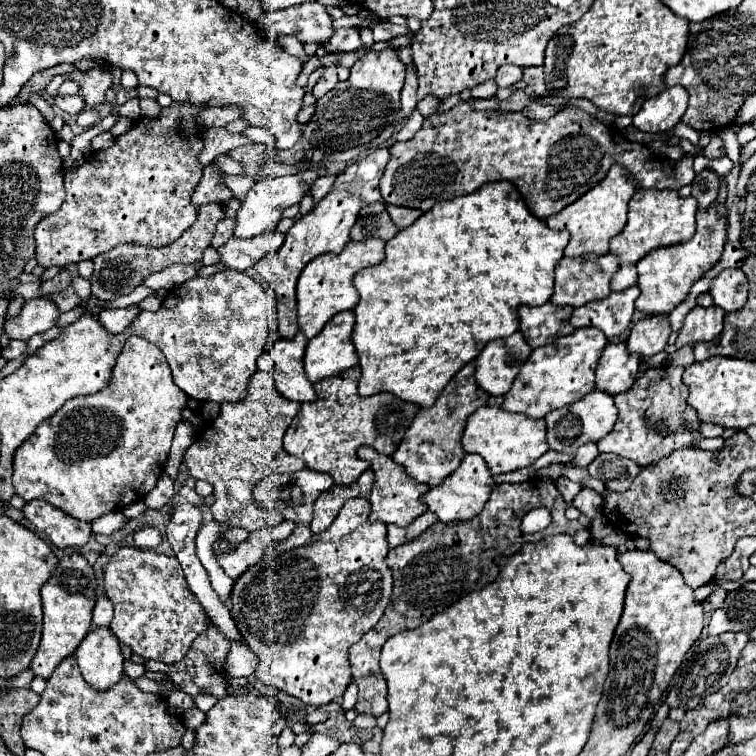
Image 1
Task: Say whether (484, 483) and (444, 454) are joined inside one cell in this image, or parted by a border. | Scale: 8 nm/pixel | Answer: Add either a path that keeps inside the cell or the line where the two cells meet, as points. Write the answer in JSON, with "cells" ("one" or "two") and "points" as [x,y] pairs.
{"cells":"two","points":[[431,487],[438,486],[438,484],[444,481],[444,478],[453,474],[454,470],[458,469],[460,462],[465,458],[465,453]]}

